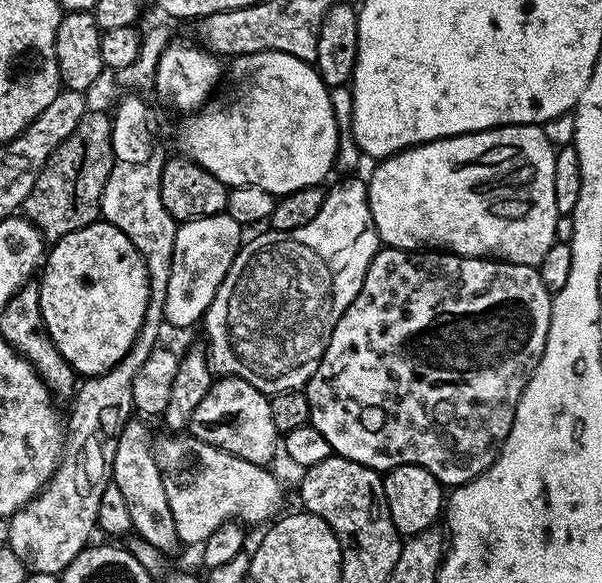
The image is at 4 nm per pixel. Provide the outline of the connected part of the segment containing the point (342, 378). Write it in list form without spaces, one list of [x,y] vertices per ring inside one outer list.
[[[391,248],[377,250],[366,272],[366,280],[362,280],[358,296],[354,296],[350,308],[346,308],[346,312],[338,320],[326,352],[314,376],[308,381],[306,393],[313,409],[310,424],[318,428],[322,436],[326,436],[333,455],[349,458],[371,470],[387,472],[402,464],[414,464],[426,468],[426,472],[433,474],[445,488],[473,482],[496,463],[504,441],[510,436],[518,400],[522,400],[522,392],[532,379],[532,373],[538,368],[548,343],[552,296],[553,291],[548,290],[546,284],[542,284],[542,276],[535,266],[490,258],[464,258],[460,254],[447,252],[417,252]]]

